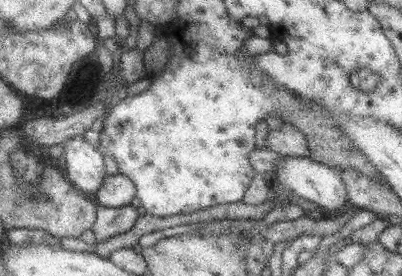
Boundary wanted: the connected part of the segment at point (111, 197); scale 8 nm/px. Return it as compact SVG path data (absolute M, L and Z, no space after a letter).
M114 174L106 176L101 181L101 186L96 192L93 199L96 204L107 206L108 208L120 208L128 206L135 198L135 185L122 174Z

